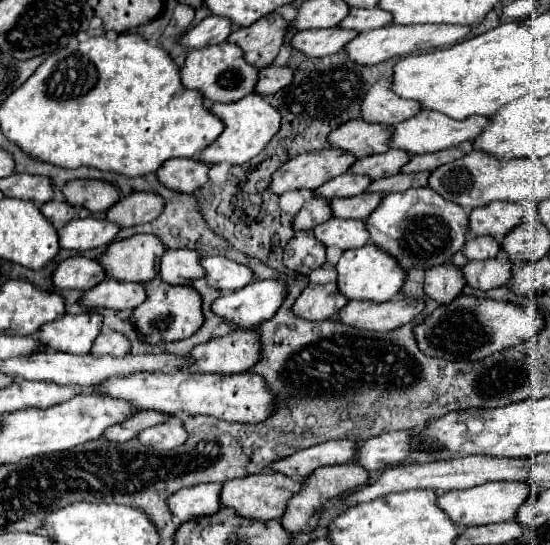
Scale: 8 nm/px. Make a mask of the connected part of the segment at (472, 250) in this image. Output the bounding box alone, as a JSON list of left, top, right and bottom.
[462,235,502,261]

